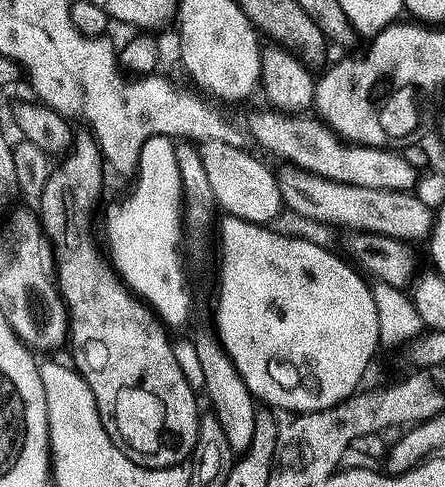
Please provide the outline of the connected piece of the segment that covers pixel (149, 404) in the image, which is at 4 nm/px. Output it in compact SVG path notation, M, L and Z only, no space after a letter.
M89 133L78 134L69 157L62 167L58 166L54 170L47 181L47 189L43 189L43 197L39 201L39 218L42 231L53 244L55 278L59 294L65 301L65 311L69 315L67 343L70 348L73 346L72 366L85 378L87 385L91 385L107 433L131 461L146 469L182 466L192 456L199 437L202 412L197 411L198 392L191 389L183 370L179 369L173 352L174 340L169 339L161 328L164 327L162 320L129 290L121 276L107 262L103 251L101 256L89 232L89 219L85 214L100 197L107 174L97 140Z

